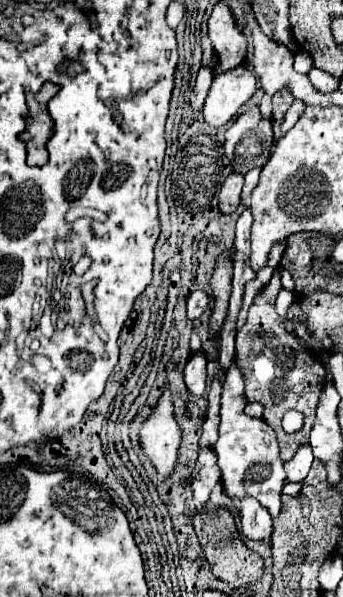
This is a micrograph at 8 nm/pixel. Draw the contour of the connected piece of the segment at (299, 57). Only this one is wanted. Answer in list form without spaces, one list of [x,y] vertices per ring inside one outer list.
[[[298,50],[294,55],[293,67],[298,73],[308,74],[313,67],[312,56],[308,52],[304,52],[304,50]]]

